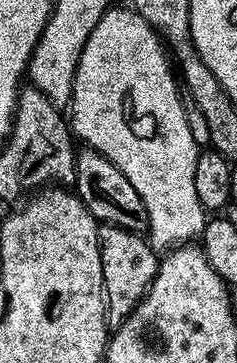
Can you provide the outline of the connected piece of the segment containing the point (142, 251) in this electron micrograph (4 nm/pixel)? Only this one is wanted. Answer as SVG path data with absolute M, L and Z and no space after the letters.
M100 224L99 250L103 297L107 301L107 323L108 326L116 327L135 310L139 300L147 293L159 270L160 258L144 234L134 233L116 225Z

